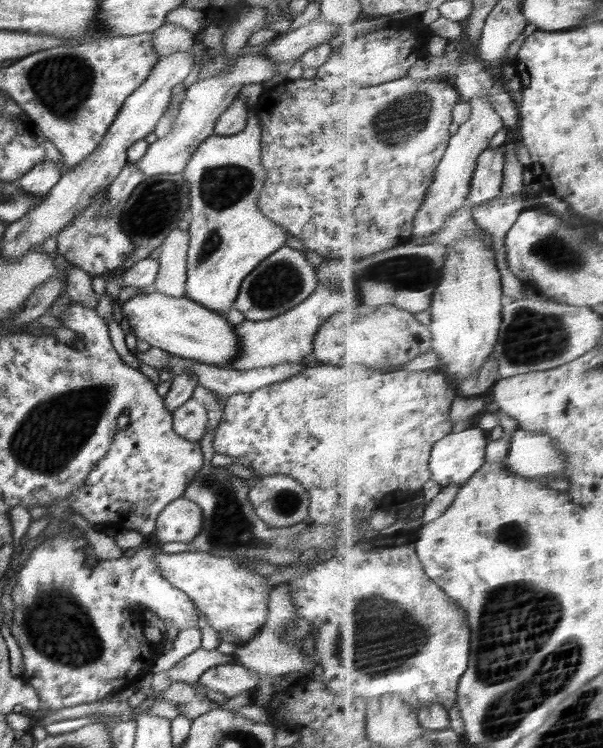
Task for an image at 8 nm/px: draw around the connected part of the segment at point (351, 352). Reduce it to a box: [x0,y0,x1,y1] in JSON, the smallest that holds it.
[311,304,433,367]

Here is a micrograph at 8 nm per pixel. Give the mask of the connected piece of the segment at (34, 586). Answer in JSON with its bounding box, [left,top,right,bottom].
[10,529,198,717]

